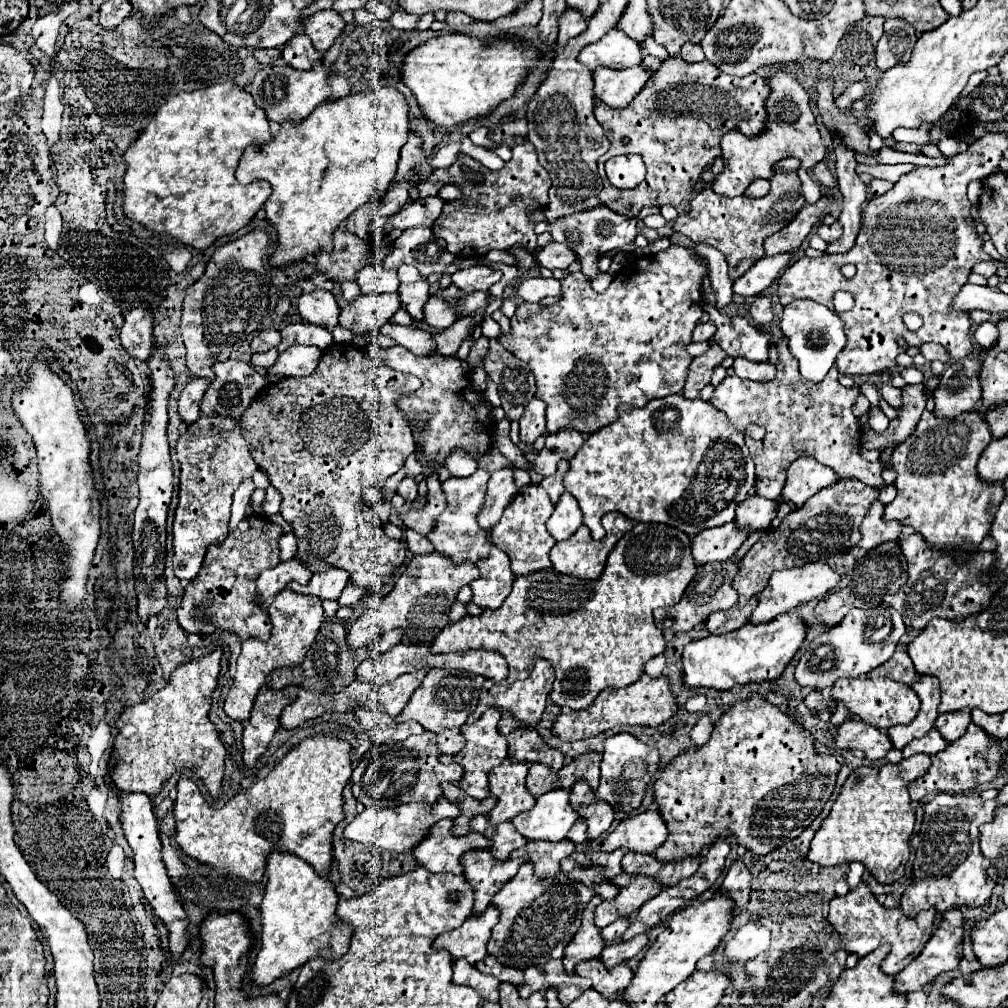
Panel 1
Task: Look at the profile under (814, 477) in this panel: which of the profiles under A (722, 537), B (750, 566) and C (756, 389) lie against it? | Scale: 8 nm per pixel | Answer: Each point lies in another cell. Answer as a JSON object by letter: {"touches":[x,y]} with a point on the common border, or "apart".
{"A":"apart","B":{"touches":[814,494]},"C":{"touches":[812,459]}}

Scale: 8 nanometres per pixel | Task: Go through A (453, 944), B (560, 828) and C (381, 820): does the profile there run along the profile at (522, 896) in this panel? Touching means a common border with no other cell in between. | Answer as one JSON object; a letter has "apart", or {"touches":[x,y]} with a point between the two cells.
{"A":{"touches":[492,926]},"B":"apart","C":"apart"}

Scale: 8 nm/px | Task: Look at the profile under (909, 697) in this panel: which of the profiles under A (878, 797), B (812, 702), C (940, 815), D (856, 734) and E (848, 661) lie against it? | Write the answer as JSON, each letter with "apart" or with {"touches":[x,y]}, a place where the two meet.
{"A":"apart","B":{"touches":[831,699]},"C":"apart","D":{"touches":[871,725]},"E":{"touches":[846,677]}}

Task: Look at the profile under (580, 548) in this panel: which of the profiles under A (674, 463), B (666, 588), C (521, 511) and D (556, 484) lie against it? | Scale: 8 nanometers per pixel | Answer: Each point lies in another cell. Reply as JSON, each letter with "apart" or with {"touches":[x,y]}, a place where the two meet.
{"A":{"touches":[601,524]},"B":{"touches":[592,578]},"C":{"touches":[549,555]},"D":"apart"}

